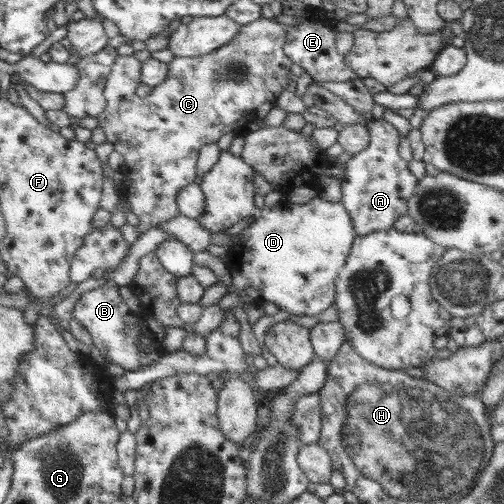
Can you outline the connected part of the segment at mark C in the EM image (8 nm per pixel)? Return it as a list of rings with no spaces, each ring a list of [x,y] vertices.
[[[268,19],[251,22],[224,47],[202,56],[175,57],[169,63],[166,81],[152,88],[144,97],[137,96],[141,81],[139,60],[119,57],[118,68],[108,76],[104,92],[108,106],[96,119],[97,127],[103,130],[107,138],[106,142],[111,143],[124,157],[122,188],[132,212],[140,218],[140,225],[137,226],[140,233],[147,232],[149,228],[159,228],[162,222],[179,216],[179,194],[189,183],[193,183],[193,178],[197,175],[196,160],[201,145],[216,143],[221,135],[230,131],[245,134],[244,128],[256,119],[255,108],[264,102],[276,102],[276,98],[287,86],[292,64],[282,52],[284,36],[283,25]]]

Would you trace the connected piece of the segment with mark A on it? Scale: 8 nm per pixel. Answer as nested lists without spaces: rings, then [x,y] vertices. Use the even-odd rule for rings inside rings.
[[[378,117],[365,124],[365,128],[369,135],[367,146],[348,159],[339,178],[340,203],[347,211],[353,233],[357,236],[393,228],[395,219],[405,216],[406,201],[411,198],[418,181],[397,153],[400,138],[397,130]]]

